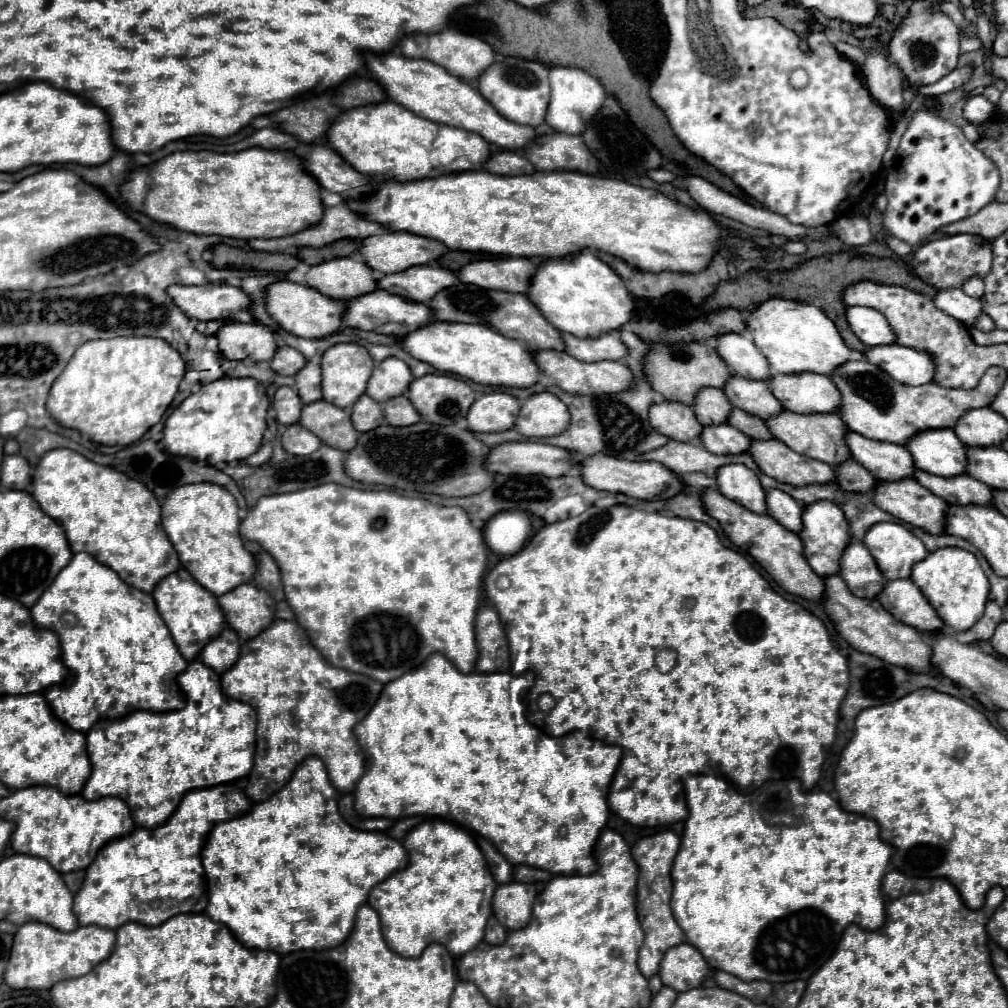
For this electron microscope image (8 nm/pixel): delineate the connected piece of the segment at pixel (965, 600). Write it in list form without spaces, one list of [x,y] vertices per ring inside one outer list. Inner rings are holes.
[[[942,548],[930,552],[922,562],[914,564],[910,580],[922,590],[922,594],[928,598],[932,608],[944,620],[944,624],[954,632],[970,630],[984,614],[988,594],[990,594],[990,582],[982,566],[978,564],[976,556],[968,550]]]

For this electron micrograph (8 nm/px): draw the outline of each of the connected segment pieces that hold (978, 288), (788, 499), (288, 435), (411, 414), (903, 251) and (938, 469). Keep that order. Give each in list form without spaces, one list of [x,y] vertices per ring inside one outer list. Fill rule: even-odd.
[[[972,278],[972,280],[968,280],[968,282],[962,286],[962,290],[964,290],[968,296],[972,296],[972,298],[982,298],[984,282],[982,282],[980,278]]]
[[[768,490],[766,504],[768,504],[768,514],[772,514],[772,518],[780,522],[784,528],[792,532],[802,530],[802,510],[804,508],[790,494],[782,490]]]
[[[292,424],[282,434],[282,448],[294,456],[306,456],[320,448],[320,438],[300,424]]]
[[[406,396],[390,398],[388,402],[382,404],[382,408],[386,414],[386,422],[390,426],[412,426],[414,422],[422,420],[418,410],[414,410],[414,406],[410,406],[410,400]]]
[[[886,236],[884,240],[887,242],[889,248],[900,257],[905,257],[913,253],[911,246],[906,244],[904,241],[891,236]]]
[[[950,428],[920,432],[906,444],[906,448],[920,470],[944,478],[966,474],[968,446],[958,442],[958,436]]]

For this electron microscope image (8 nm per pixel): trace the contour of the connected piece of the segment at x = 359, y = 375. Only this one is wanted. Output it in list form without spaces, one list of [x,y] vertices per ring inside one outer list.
[[[336,344],[336,346],[328,348],[322,356],[322,392],[324,392],[324,400],[334,404],[334,406],[350,408],[366,392],[366,382],[370,380],[372,370],[374,370],[374,360],[370,358],[370,354],[364,346]]]

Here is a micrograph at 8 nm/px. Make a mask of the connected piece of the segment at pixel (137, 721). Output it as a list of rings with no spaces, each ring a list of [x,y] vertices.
[[[200,660],[188,664],[188,668],[178,676],[178,686],[186,700],[186,706],[182,710],[164,714],[150,714],[138,710],[116,720],[100,718],[88,730],[86,750],[92,762],[92,774],[82,788],[82,798],[98,800],[104,796],[116,796],[128,804],[136,826],[152,830],[162,826],[170,818],[170,814],[174,814],[176,806],[180,804],[186,792],[234,782],[250,774],[256,748],[254,708],[246,702],[224,696],[220,690],[220,676]]]

